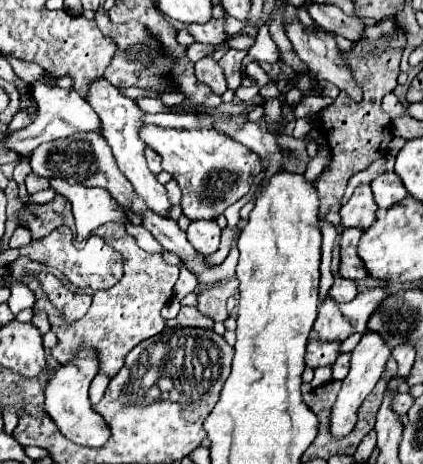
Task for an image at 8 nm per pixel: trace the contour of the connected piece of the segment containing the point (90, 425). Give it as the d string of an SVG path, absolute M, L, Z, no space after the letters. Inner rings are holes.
M80 350L78 358L72 364L60 366L48 380L48 386L44 390L46 394L46 412L56 422L58 430L72 440L74 444L88 446L88 448L102 448L110 438L108 424L98 416L96 410L92 410L88 402L88 386L92 378L96 376L96 356L92 350Z

